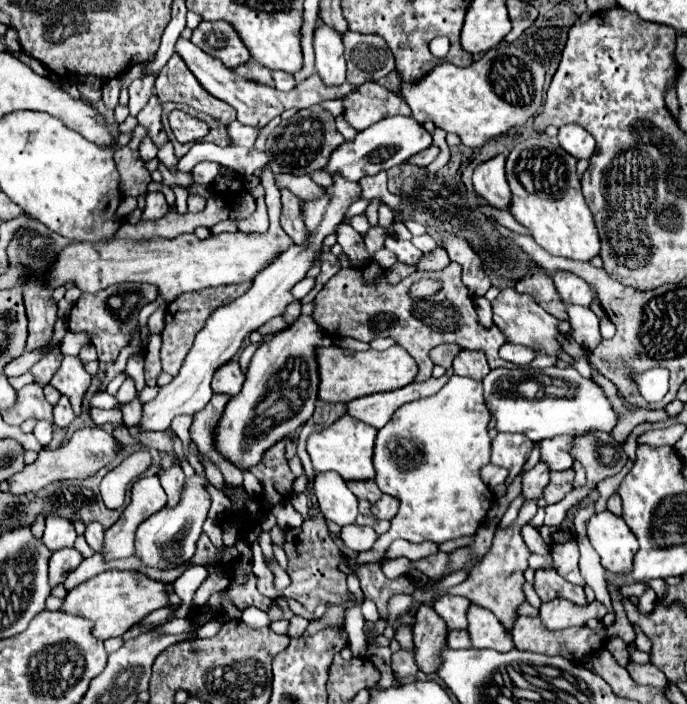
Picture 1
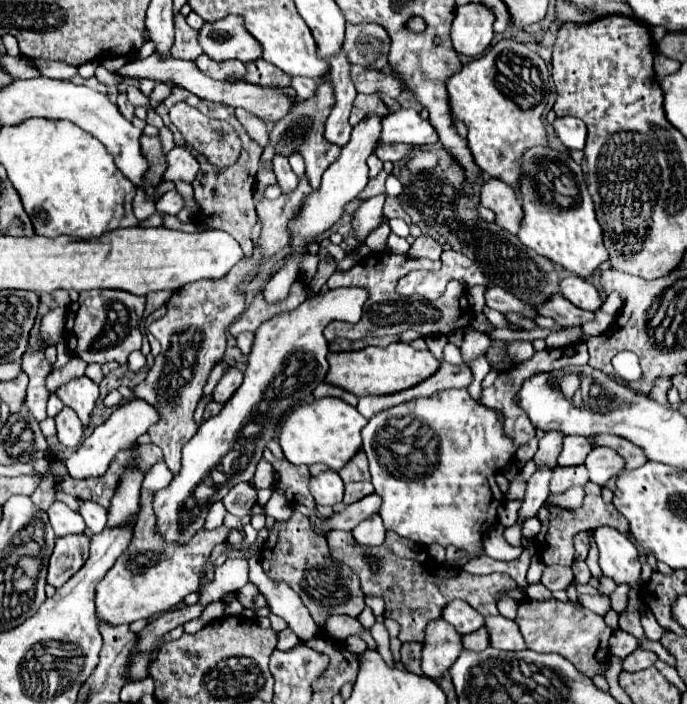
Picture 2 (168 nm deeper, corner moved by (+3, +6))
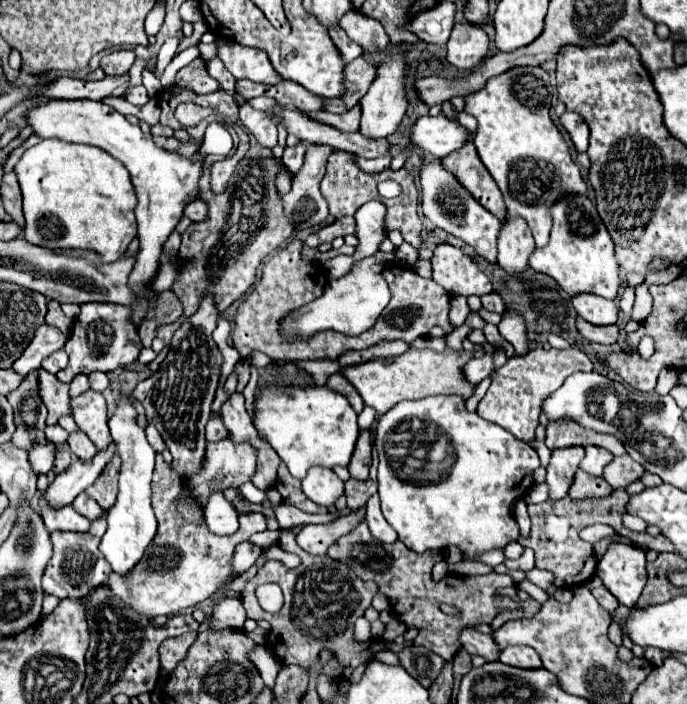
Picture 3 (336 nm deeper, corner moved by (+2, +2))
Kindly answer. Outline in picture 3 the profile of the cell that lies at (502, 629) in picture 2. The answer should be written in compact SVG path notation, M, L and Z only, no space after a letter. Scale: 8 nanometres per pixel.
M506 646L500 650L500 660L516 668L540 668L540 656L530 646Z

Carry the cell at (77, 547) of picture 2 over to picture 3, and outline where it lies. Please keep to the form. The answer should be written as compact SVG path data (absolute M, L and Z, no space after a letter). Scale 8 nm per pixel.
M52 532L54 556L48 562L46 572L42 576L42 588L46 594L54 594L58 598L66 596L86 596L92 588L102 586L110 574L110 564L102 558L98 550L100 538L92 534L74 534L74 532Z

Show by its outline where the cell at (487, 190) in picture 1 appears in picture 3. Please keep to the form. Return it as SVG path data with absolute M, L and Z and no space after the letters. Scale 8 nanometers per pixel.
M506 216L498 232L498 264L518 274L528 266L530 250L534 250L534 238L526 220L520 216Z

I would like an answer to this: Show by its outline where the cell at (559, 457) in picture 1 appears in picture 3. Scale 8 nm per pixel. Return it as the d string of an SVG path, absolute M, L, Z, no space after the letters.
M584 446L584 458L580 462L580 470L588 472L592 476L602 476L602 468L612 458L614 456L608 450L602 450L600 446Z

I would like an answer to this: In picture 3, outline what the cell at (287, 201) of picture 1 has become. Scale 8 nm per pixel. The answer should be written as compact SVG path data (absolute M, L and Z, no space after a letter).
M298 144L294 148L284 148L284 156L282 156L282 162L284 166L290 170L290 174L296 174L302 166L302 158L304 158L304 150L306 146L304 144Z

